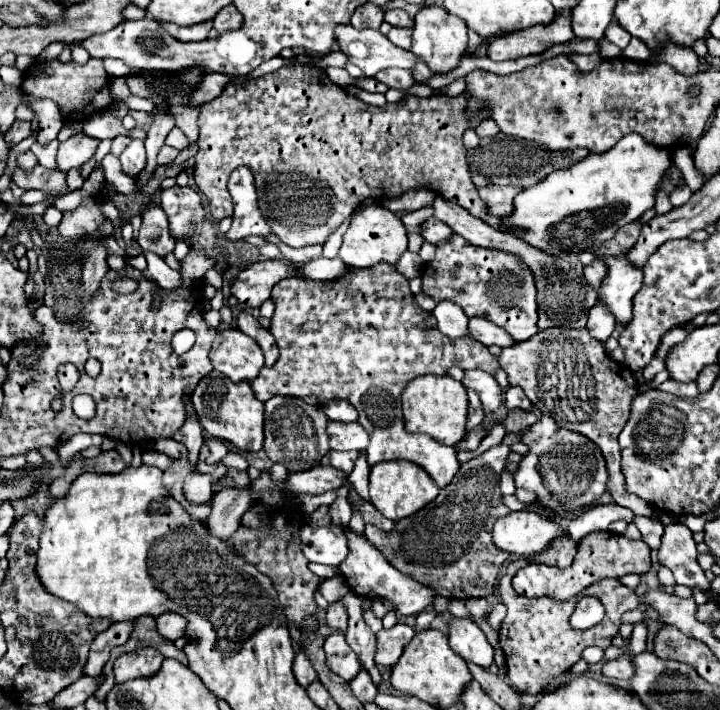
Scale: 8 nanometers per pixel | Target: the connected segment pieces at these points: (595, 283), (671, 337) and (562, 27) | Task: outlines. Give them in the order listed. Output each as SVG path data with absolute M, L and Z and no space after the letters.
M593 260L589 266L583 268L583 278L585 278L595 290L601 286L605 274L607 274L607 266L605 266L603 262L597 262L597 260Z
M687 324L687 326L676 326L669 330L665 336L662 337L661 342L659 344L659 350L657 350L657 354L659 354L659 358L665 362L665 358L667 355L667 350L675 344L675 342L682 342L683 338L693 330L695 326L693 324Z
M557 14L551 26L533 26L525 30L511 32L507 38L497 38L489 44L489 58L491 60L511 60L531 54L541 54L553 44L561 44L573 40L571 34L571 16Z

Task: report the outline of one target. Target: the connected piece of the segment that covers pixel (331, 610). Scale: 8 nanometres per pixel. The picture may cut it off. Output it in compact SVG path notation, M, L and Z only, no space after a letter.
M335 602L327 608L327 614L325 614L325 622L327 626L339 630L339 632L345 632L347 630L347 612L343 608L341 602Z

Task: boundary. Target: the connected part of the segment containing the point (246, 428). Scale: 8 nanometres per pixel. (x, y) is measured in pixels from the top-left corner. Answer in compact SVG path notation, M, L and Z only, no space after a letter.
M213 370L193 390L193 406L205 432L213 438L231 442L243 452L259 452L263 448L263 402L259 402L249 382L231 382L225 374Z

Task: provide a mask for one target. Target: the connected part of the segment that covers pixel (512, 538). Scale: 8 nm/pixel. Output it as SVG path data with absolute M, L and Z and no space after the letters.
M527 510L509 512L507 516L499 518L493 526L495 546L521 558L539 554L559 534L559 524Z

